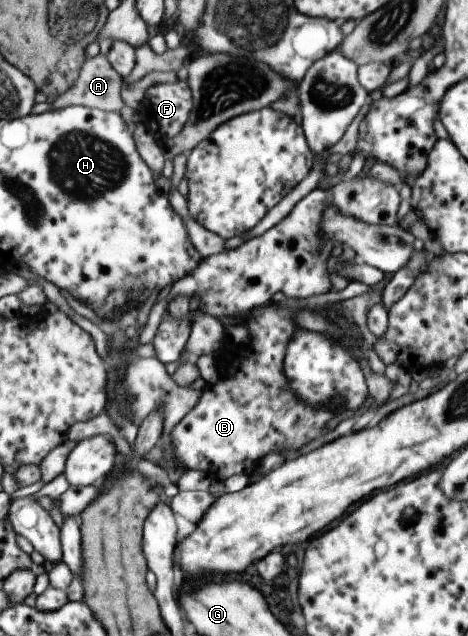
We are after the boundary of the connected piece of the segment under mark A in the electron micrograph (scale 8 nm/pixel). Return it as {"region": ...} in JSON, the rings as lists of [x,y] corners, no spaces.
{"region":[[[98,53],[93,58],[85,59],[75,82],[66,92],[58,94],[56,99],[51,102],[52,109],[80,105],[103,111],[119,111],[123,106],[119,94],[122,83],[121,76],[110,66],[107,56]]]}

